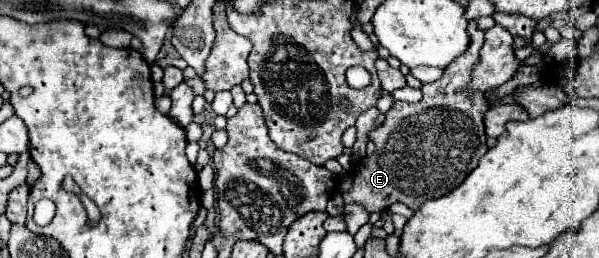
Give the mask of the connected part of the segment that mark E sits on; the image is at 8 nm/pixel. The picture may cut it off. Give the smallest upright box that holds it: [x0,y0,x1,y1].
[344,20,490,212]

